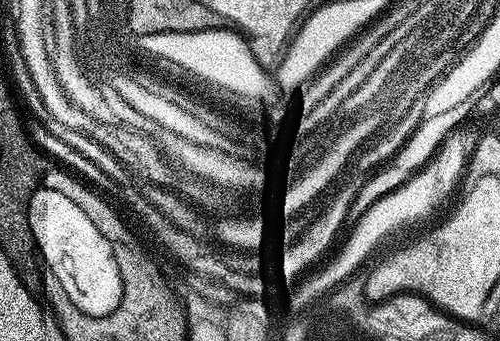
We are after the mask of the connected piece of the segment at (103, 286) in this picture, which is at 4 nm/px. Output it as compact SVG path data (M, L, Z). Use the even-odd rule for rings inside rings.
M45 188L33 191L27 204L26 225L33 231L33 237L40 240L49 230L75 230L78 242L69 242L62 238L59 242L50 242L46 251L41 251L41 261L47 262L49 273L60 280L64 292L80 308L80 312L88 312L88 316L108 316L122 299L122 277L118 267L119 259L114 258L115 247L109 241L100 240L96 224L86 218L86 210L76 208L68 196L60 196L60 192L52 192ZM50 214L50 218L49 218Z

